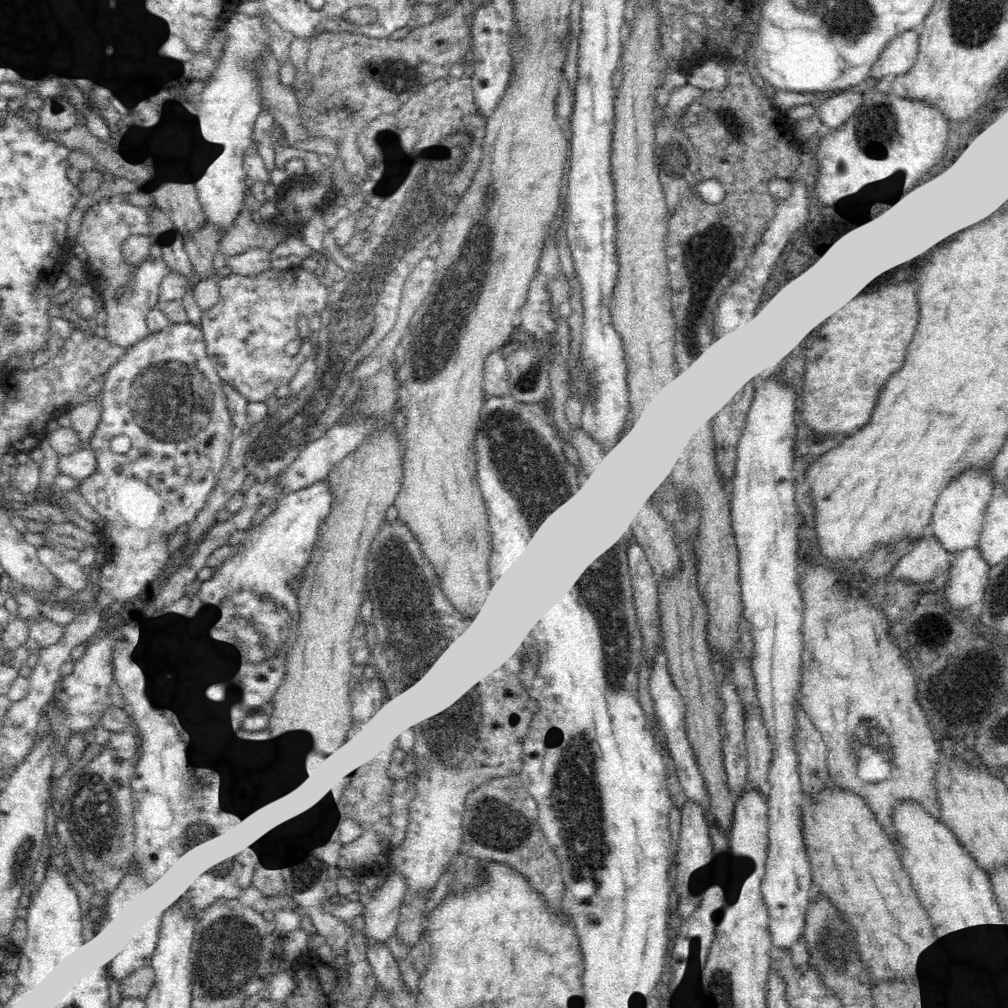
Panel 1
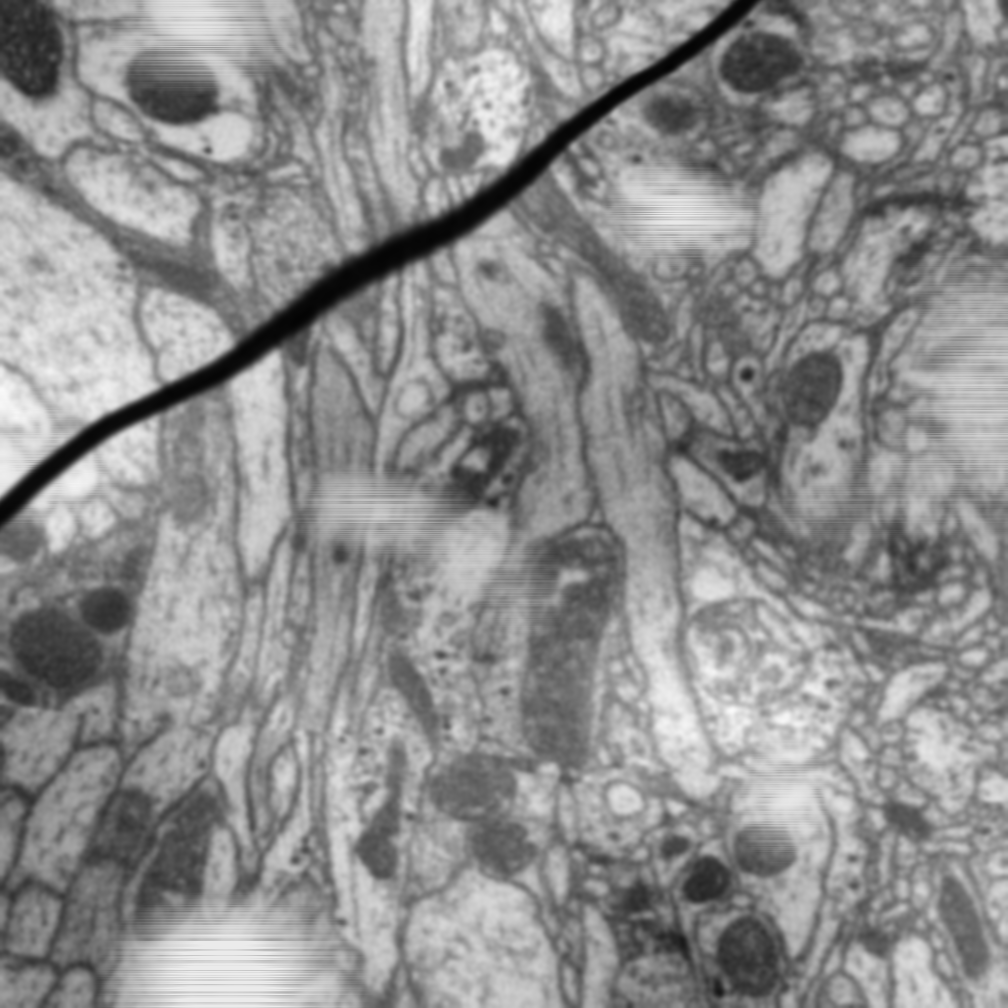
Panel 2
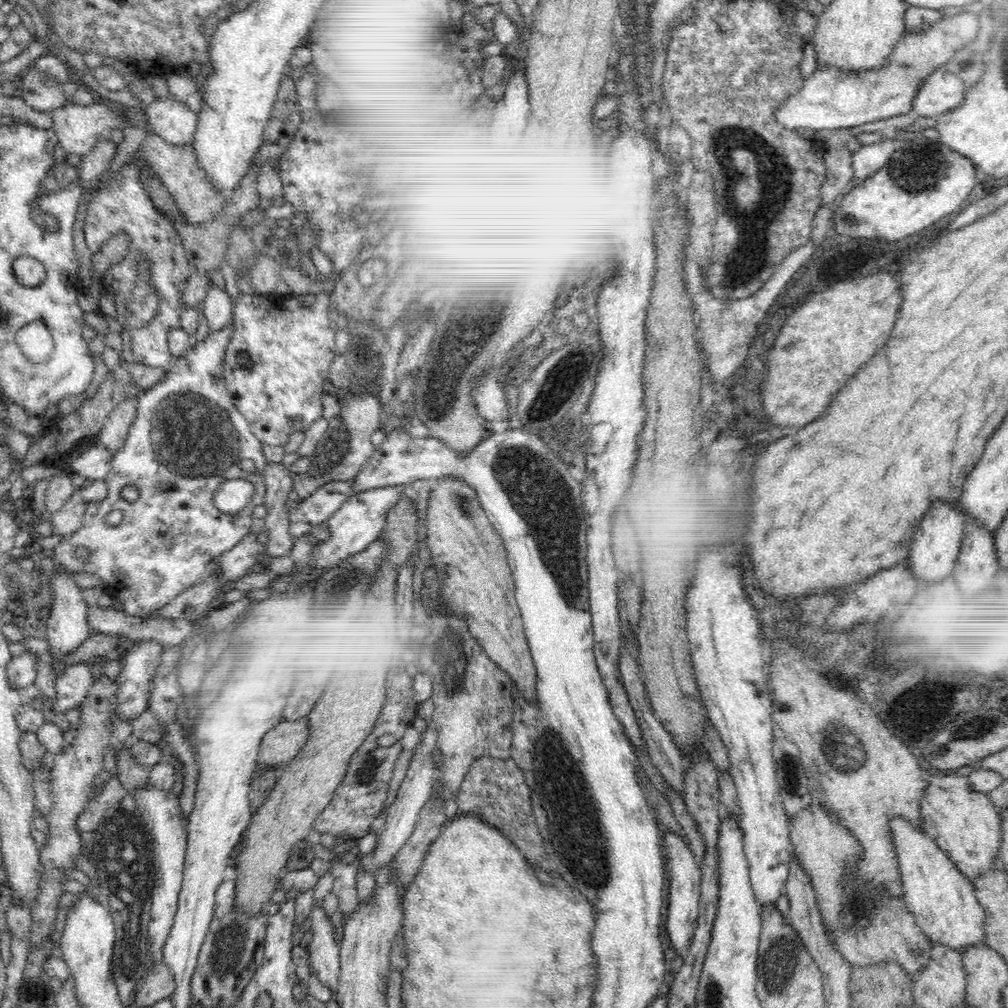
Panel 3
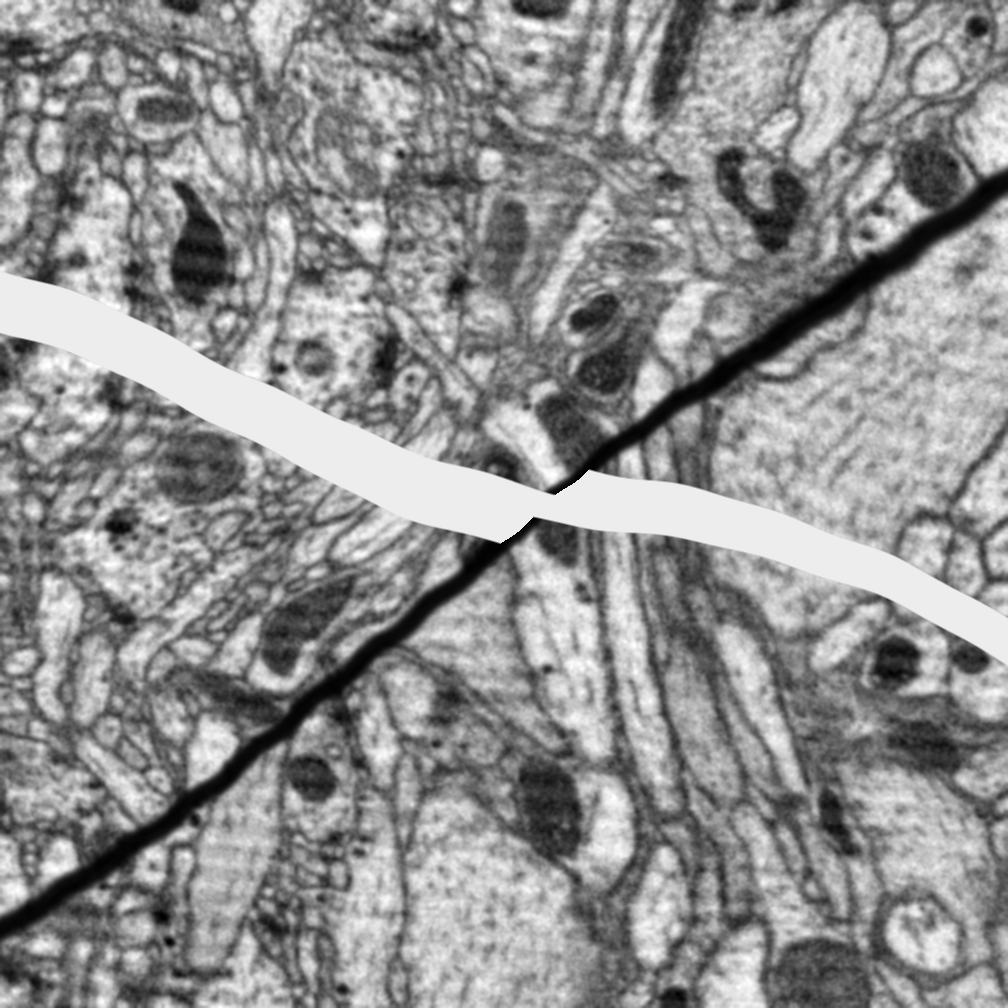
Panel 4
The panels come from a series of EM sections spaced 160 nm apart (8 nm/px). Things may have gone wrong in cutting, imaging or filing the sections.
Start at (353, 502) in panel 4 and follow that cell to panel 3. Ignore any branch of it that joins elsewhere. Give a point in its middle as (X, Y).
(316, 511)

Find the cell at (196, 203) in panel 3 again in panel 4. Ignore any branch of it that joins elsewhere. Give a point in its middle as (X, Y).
(228, 150)

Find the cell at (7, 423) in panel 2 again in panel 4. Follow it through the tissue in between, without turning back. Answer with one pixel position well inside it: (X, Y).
(999, 485)

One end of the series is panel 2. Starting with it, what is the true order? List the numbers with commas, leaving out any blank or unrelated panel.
2, 1, 3, 4

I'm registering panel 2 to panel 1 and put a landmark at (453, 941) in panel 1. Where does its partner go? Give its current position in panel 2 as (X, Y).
(520, 911)

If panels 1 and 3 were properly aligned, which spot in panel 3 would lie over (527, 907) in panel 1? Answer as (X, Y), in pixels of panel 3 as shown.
(515, 898)

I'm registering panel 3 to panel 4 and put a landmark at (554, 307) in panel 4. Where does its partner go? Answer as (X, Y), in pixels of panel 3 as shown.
(524, 356)

